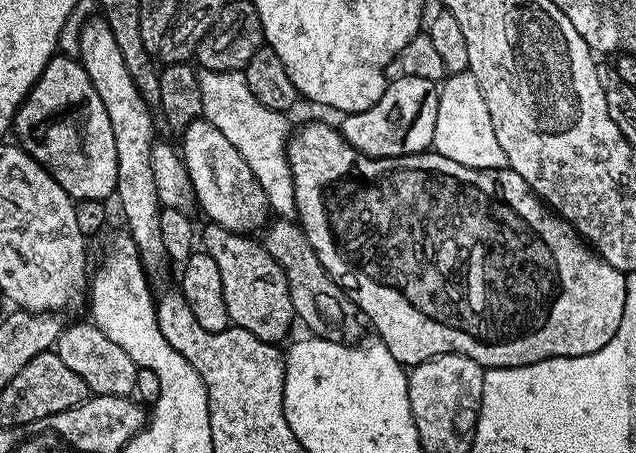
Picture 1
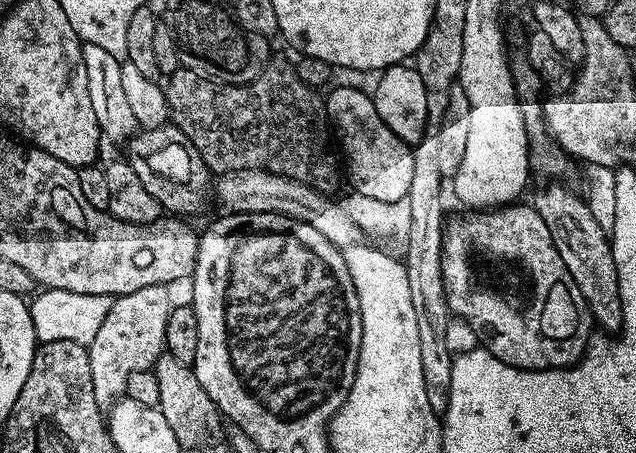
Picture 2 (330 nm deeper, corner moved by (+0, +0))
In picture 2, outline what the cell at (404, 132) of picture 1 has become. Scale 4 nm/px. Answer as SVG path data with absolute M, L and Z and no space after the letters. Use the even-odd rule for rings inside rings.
M335 88L327 93L326 107L331 127L342 149L346 180L352 183L351 191L378 198L381 202L398 202L408 198L410 181L414 178L413 149L405 140L398 138L398 134L394 134L382 118L378 118L376 101L369 93L367 96L360 88Z

